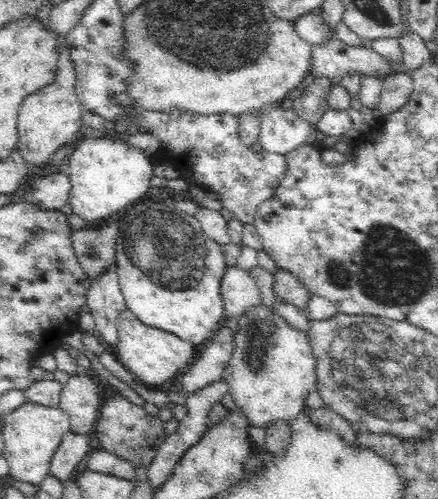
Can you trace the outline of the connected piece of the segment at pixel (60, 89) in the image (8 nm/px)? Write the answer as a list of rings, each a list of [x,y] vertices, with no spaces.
[[[58,41],[57,71],[50,85],[39,89],[24,98],[17,113],[18,141],[16,150],[23,162],[30,167],[38,167],[50,161],[50,158],[62,147],[77,136],[82,127],[82,103],[75,90],[76,72],[70,60],[65,41]]]

